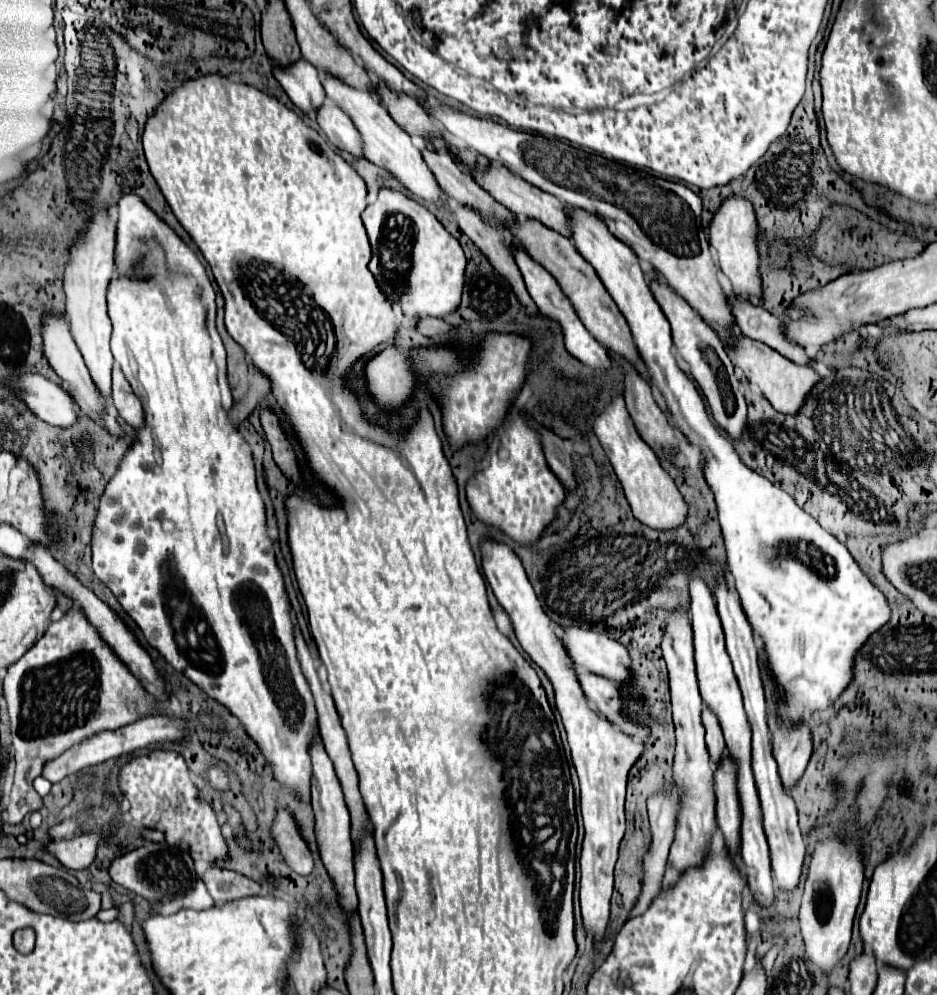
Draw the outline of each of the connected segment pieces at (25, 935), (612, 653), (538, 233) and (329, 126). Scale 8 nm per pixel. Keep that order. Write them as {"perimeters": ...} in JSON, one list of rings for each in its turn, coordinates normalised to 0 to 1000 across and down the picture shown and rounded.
{"perimeters":[[[[18,934],[14,938],[14,950],[25,960],[33,958],[35,952],[37,952],[37,938],[35,938],[35,934]]],[[[607,628],[601,630],[599,646],[614,668],[656,684],[667,684],[667,680],[671,680],[669,652],[658,644],[650,646],[648,638]]],[[[552,222],[552,238],[556,238],[556,244],[560,246],[560,250],[565,250],[565,256],[571,262],[575,262],[594,280],[594,284],[599,286],[599,292],[609,303],[614,315],[624,325],[624,329],[629,331],[629,335],[644,349],[648,349],[648,351],[656,353],[658,357],[671,361],[680,369],[680,373],[686,377],[688,371],[686,371],[686,367],[684,367],[684,363],[680,359],[680,351],[676,347],[676,341],[673,341],[671,327],[669,327],[667,319],[663,317],[663,313],[658,311],[658,307],[650,298],[650,294],[644,288],[641,280],[637,278],[635,270],[618,256],[618,252],[609,246],[609,242],[605,238],[599,238],[599,234],[590,234],[588,230],[584,230],[575,222],[562,222],[560,226],[556,226]]],[[[347,104],[343,108],[343,114],[338,114],[338,124],[343,132],[349,136],[349,140],[362,150],[375,154],[379,160],[387,160],[387,142],[385,134],[377,126],[375,118],[360,106]]]]}

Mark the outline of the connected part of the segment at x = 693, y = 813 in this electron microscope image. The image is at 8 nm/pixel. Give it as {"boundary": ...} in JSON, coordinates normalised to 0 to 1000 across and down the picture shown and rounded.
{"boundary":[[[723,608],[712,612],[708,624],[708,642],[705,642],[708,662],[714,672],[714,690],[716,690],[716,709],[718,709],[718,727],[723,739],[720,753],[720,769],[718,781],[727,787],[727,797],[731,797],[727,805],[727,821],[723,821],[723,841],[716,849],[712,871],[731,877],[733,873],[748,871],[759,853],[759,843],[763,837],[763,817],[761,817],[761,773],[757,767],[757,757],[752,749],[752,733],[748,727],[748,698],[744,688],[742,664],[740,664],[740,632],[733,614]]]}

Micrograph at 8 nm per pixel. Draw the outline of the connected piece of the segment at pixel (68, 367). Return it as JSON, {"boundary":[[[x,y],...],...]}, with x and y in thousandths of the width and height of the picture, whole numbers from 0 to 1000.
{"boundary":[[[48,319],[46,323],[46,345],[48,345],[48,359],[52,363],[52,367],[59,371],[59,375],[67,381],[67,389],[76,395],[76,399],[80,399],[80,403],[84,405],[84,409],[101,423],[106,425],[116,437],[129,441],[131,439],[131,427],[129,421],[125,417],[125,413],[121,411],[121,407],[106,395],[106,391],[101,389],[99,381],[95,379],[95,373],[89,365],[89,359],[74,335],[74,327],[67,323],[67,319]]]}

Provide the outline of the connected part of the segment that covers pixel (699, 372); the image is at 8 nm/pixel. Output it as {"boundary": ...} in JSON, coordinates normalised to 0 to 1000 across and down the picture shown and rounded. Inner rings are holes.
{"boundary":[[[705,278],[701,280],[705,282],[705,286],[697,286],[695,284],[695,290],[697,290],[697,296],[703,305],[703,309],[708,311],[710,319],[714,321],[716,325],[716,333],[718,333],[718,345],[723,347],[725,351],[725,357],[737,367],[737,377],[740,381],[744,383],[744,387],[748,389],[750,397],[752,397],[752,403],[759,411],[759,417],[763,421],[763,425],[778,437],[778,439],[789,439],[791,437],[791,431],[795,429],[795,423],[797,423],[797,407],[795,407],[795,401],[793,401],[793,395],[789,391],[789,383],[782,375],[782,367],[772,351],[772,345],[769,341],[765,339],[765,335],[752,325],[752,321],[727,298],[723,296]],[[767,383],[776,383],[778,385],[778,393],[782,397],[782,407],[780,409],[774,409],[774,399],[769,389],[767,389]]]}

